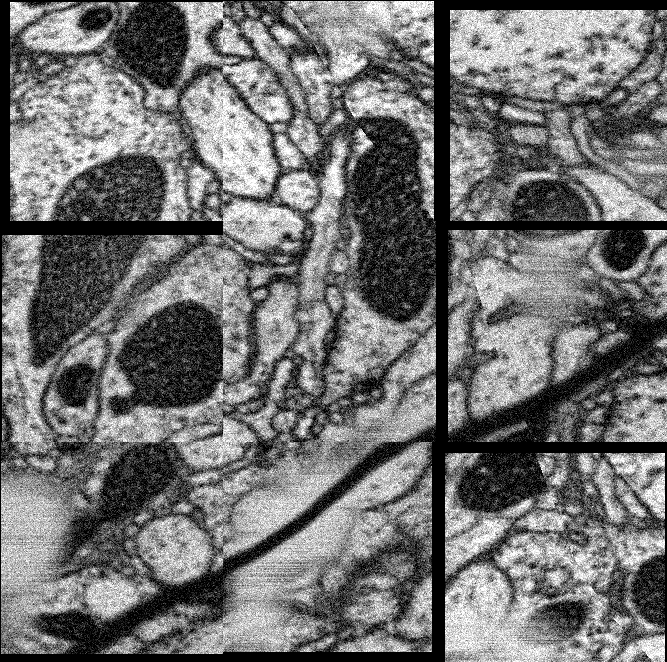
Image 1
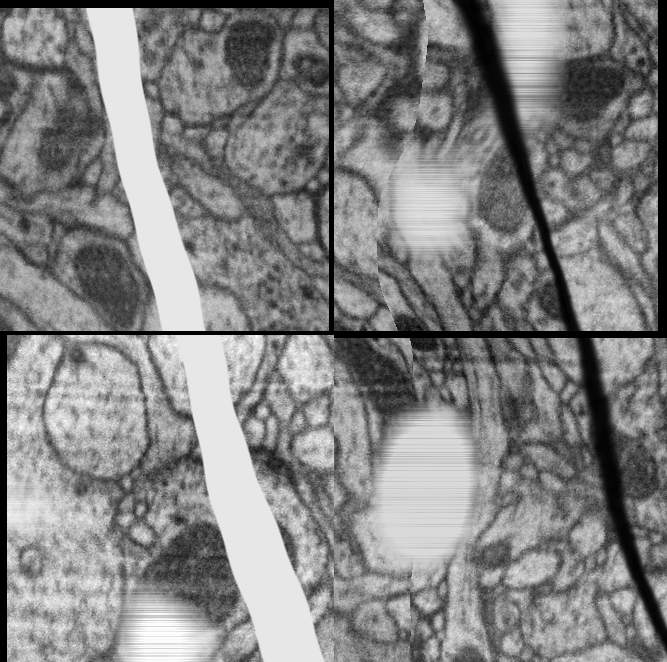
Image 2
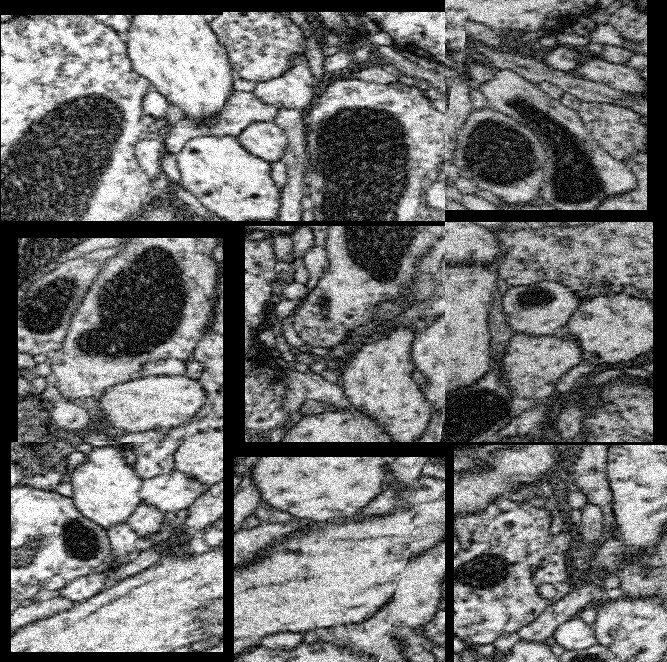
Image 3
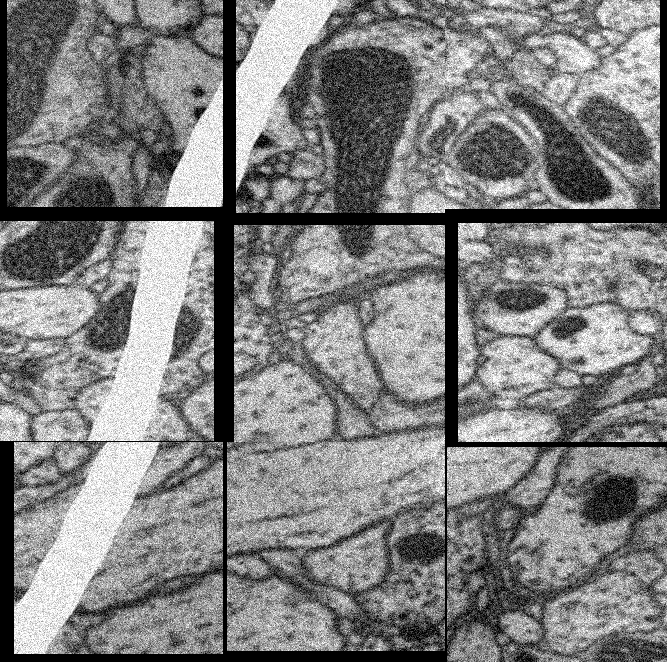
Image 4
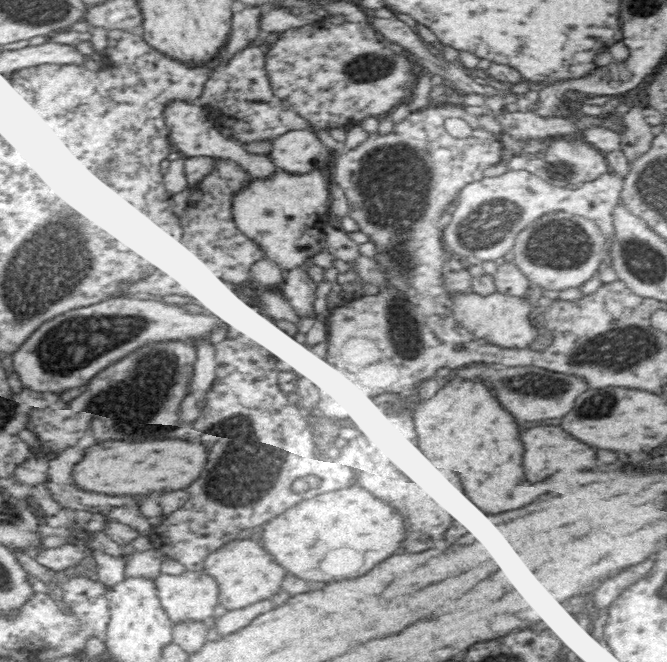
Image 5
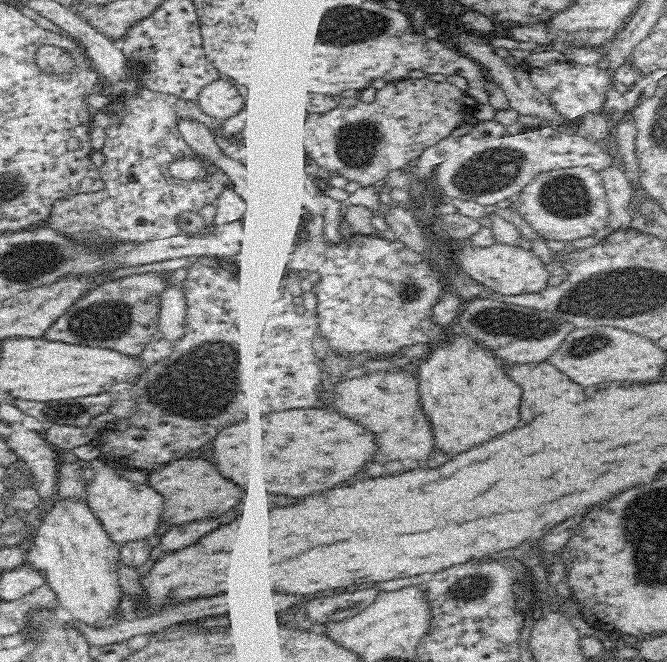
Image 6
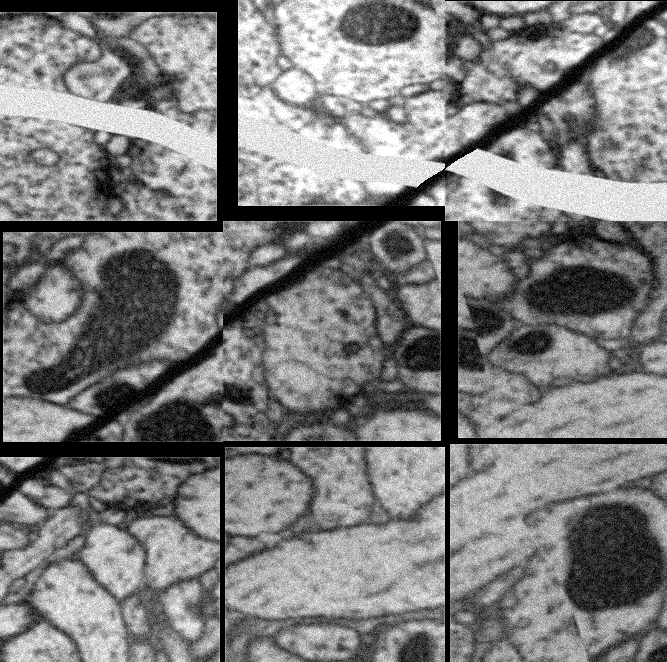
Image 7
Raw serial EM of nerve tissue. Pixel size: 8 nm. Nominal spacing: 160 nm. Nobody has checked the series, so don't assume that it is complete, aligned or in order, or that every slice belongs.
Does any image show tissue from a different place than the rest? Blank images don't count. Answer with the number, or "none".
2

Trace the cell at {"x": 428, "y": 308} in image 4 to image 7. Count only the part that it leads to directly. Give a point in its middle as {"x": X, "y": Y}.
{"x": 411, "y": 456}

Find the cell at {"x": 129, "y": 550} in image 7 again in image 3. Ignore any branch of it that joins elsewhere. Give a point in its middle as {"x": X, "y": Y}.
{"x": 175, "y": 492}

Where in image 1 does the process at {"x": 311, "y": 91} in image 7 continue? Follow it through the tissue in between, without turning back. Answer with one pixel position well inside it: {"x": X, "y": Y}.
{"x": 300, "y": 190}

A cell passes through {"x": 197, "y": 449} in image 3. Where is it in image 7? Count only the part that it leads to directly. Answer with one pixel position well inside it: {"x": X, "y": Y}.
{"x": 174, "y": 553}

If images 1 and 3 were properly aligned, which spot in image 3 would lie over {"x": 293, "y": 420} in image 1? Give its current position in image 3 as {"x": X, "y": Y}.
{"x": 263, "y": 362}

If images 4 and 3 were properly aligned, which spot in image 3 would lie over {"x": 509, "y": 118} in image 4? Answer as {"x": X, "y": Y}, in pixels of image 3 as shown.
{"x": 516, "y": 128}

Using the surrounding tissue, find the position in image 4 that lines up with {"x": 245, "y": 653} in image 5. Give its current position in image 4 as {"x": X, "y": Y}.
{"x": 168, "y": 513}

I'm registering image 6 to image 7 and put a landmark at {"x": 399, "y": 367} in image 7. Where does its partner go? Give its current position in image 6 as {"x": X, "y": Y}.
{"x": 456, "y": 337}

